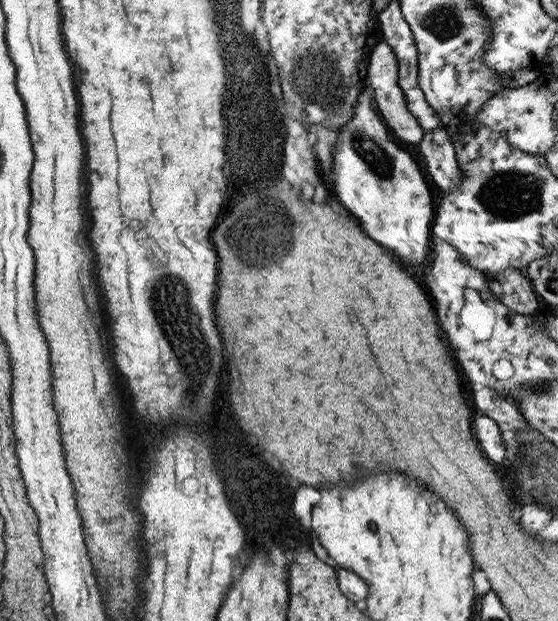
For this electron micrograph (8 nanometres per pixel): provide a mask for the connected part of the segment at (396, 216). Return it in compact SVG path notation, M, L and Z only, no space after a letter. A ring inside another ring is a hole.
M366 88L355 106L356 116L352 117L336 139L335 161L332 163L332 184L340 202L350 208L352 214L364 224L366 234L392 250L396 256L404 256L407 264L424 270L435 253L431 246L434 224L434 198L424 184L422 172L408 152L388 142L389 133L382 120L372 112L374 89Z

